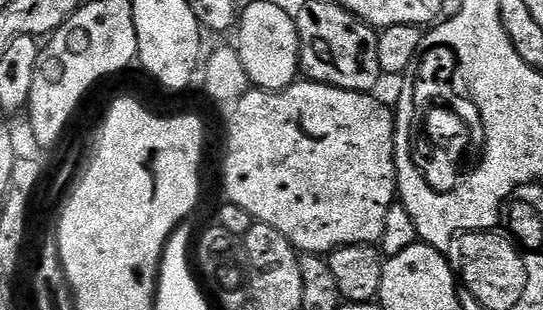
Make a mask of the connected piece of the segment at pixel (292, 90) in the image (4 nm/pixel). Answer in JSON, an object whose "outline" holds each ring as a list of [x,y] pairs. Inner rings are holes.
{"outline":[[[294,82],[290,88],[281,92],[262,92],[250,90],[243,98],[232,105],[229,116],[229,145],[225,148],[225,192],[228,203],[243,206],[254,221],[267,226],[275,226],[283,238],[287,238],[301,254],[328,254],[343,246],[356,244],[376,245],[383,234],[383,225],[387,223],[387,210],[398,199],[397,195],[397,159],[393,157],[395,143],[395,116],[385,104],[376,100],[376,95],[352,92],[336,88],[330,84],[312,82]]]}

